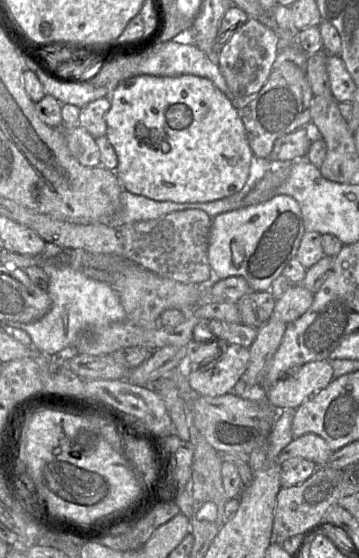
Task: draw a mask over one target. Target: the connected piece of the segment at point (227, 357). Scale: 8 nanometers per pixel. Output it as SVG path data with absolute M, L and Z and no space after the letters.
M231 344L221 347L215 365L202 370L199 365L187 365L187 378L191 388L199 395L216 397L232 392L244 375L250 359L249 348Z

